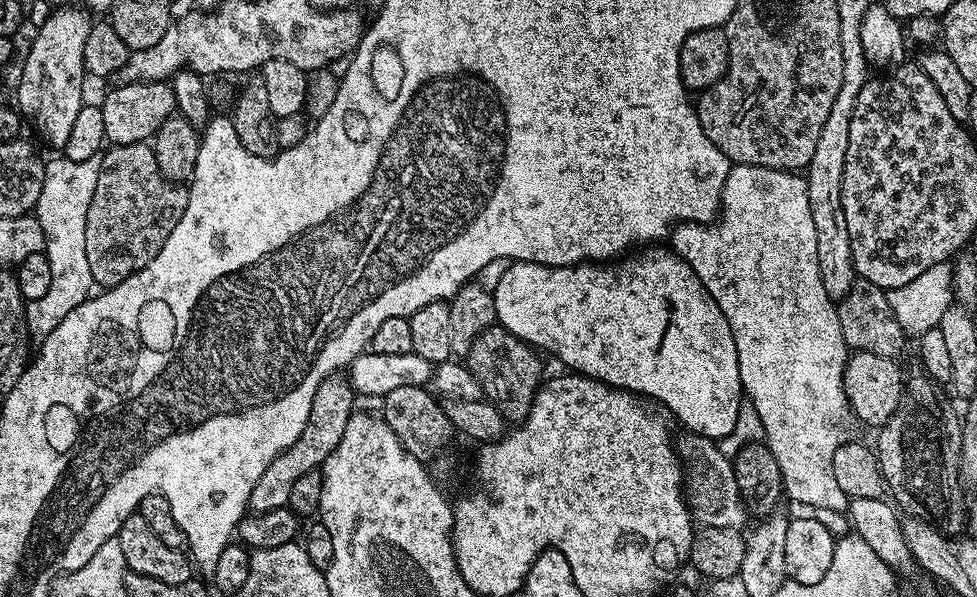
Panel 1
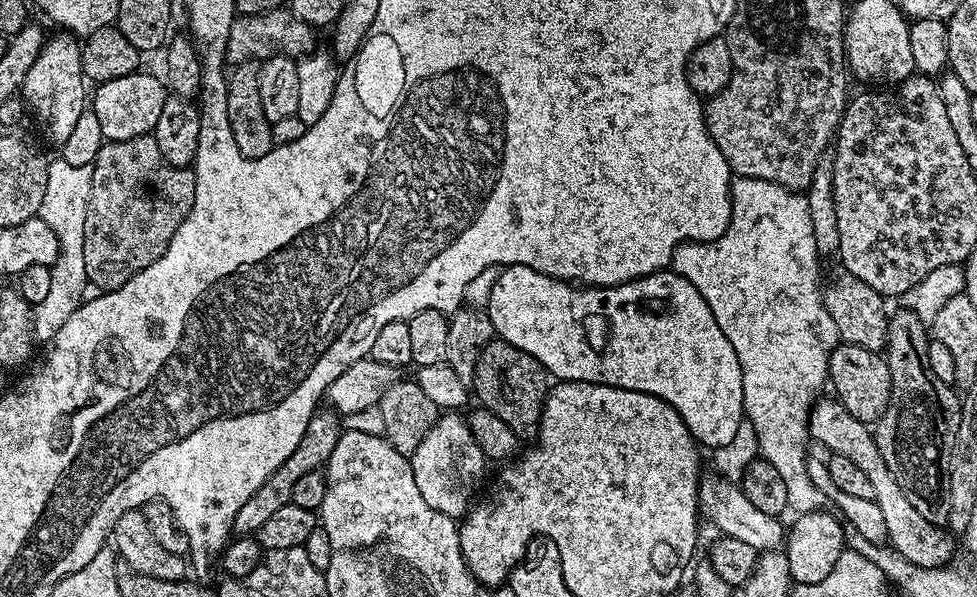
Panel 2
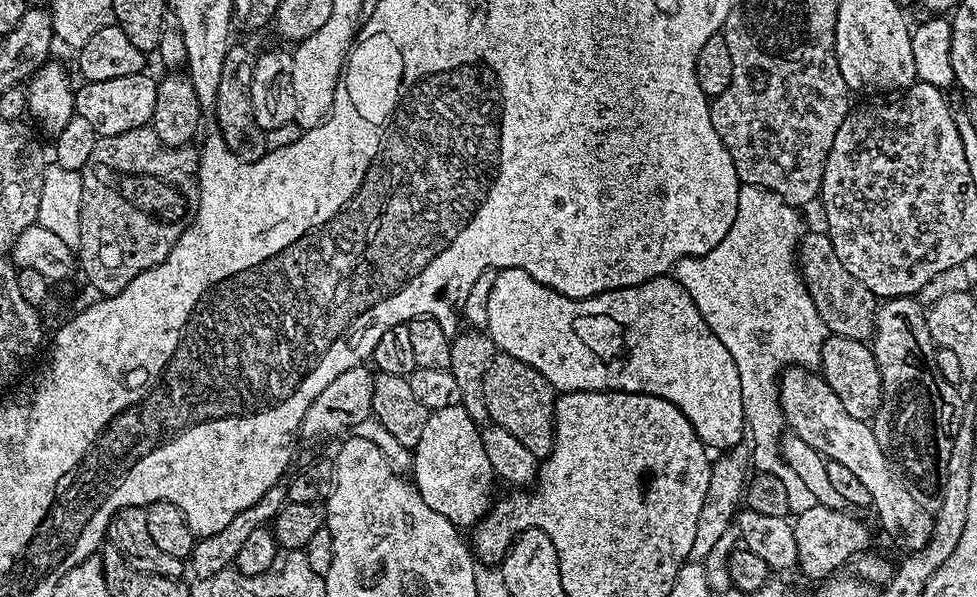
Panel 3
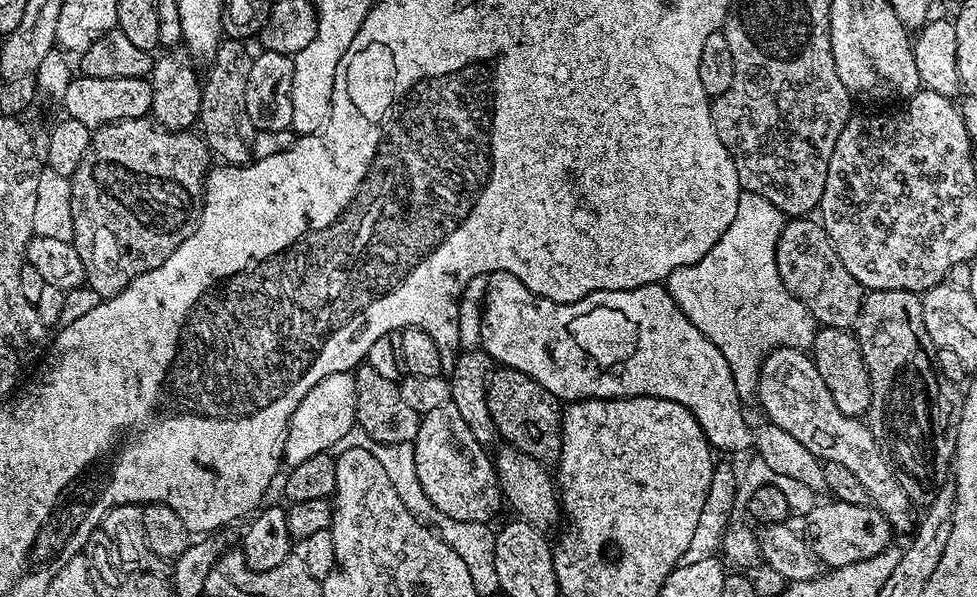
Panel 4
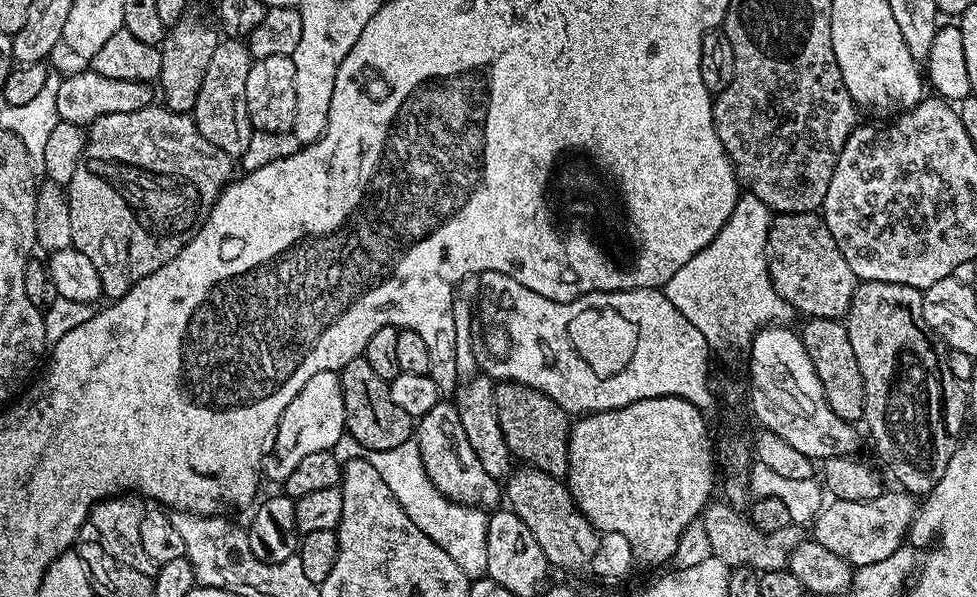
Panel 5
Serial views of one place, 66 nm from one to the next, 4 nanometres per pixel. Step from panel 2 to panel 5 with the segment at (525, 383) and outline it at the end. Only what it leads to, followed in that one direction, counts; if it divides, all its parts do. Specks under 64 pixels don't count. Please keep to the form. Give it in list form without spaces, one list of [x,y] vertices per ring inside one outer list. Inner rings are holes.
[[[500,382],[494,388],[494,406],[508,451],[517,461],[557,478],[567,477],[570,416],[556,400],[525,384]]]

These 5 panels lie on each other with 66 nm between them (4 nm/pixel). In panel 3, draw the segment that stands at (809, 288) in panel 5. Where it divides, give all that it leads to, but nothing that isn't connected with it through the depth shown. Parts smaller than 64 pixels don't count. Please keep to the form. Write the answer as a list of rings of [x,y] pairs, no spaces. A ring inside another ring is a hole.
[[[809,231],[802,244],[802,275],[829,333],[851,340],[871,341],[876,330],[878,297],[866,286],[862,286],[862,282],[858,282],[858,278],[854,278],[846,266],[842,266],[827,235]]]

